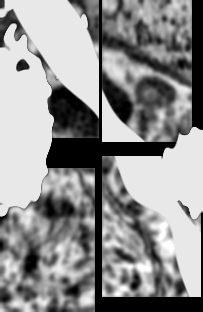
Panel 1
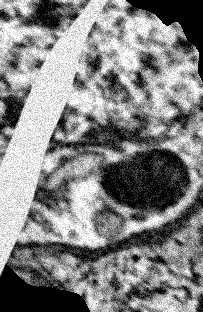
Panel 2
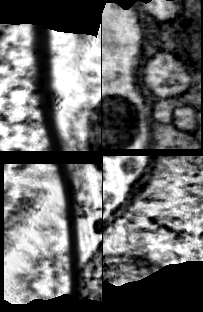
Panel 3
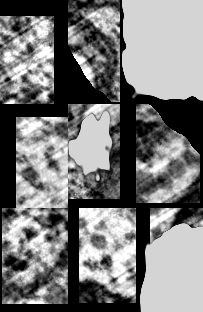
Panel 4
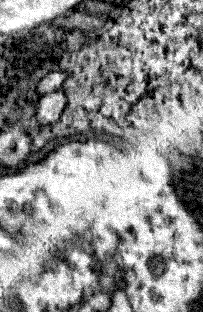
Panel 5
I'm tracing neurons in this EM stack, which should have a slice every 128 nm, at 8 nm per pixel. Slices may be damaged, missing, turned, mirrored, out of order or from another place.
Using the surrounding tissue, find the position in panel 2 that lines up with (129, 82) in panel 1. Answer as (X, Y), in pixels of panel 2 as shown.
(135, 219)

